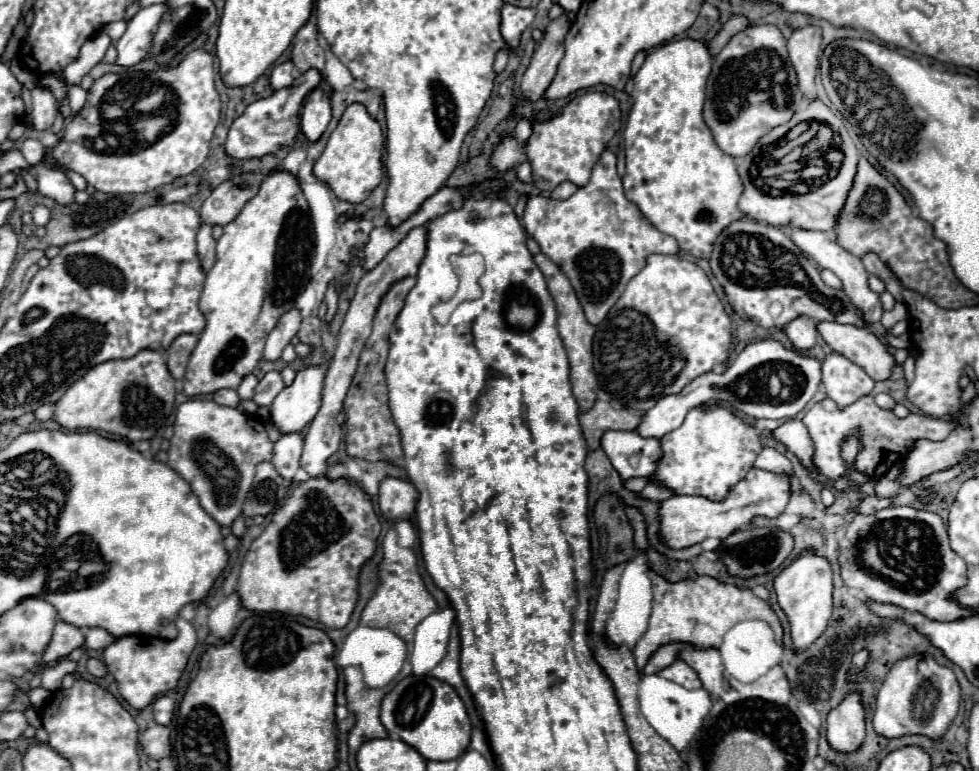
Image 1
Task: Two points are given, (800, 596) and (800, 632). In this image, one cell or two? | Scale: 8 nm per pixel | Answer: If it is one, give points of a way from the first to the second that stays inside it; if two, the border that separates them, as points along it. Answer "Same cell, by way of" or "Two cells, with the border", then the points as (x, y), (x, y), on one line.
Same cell, by way of (805, 614)

